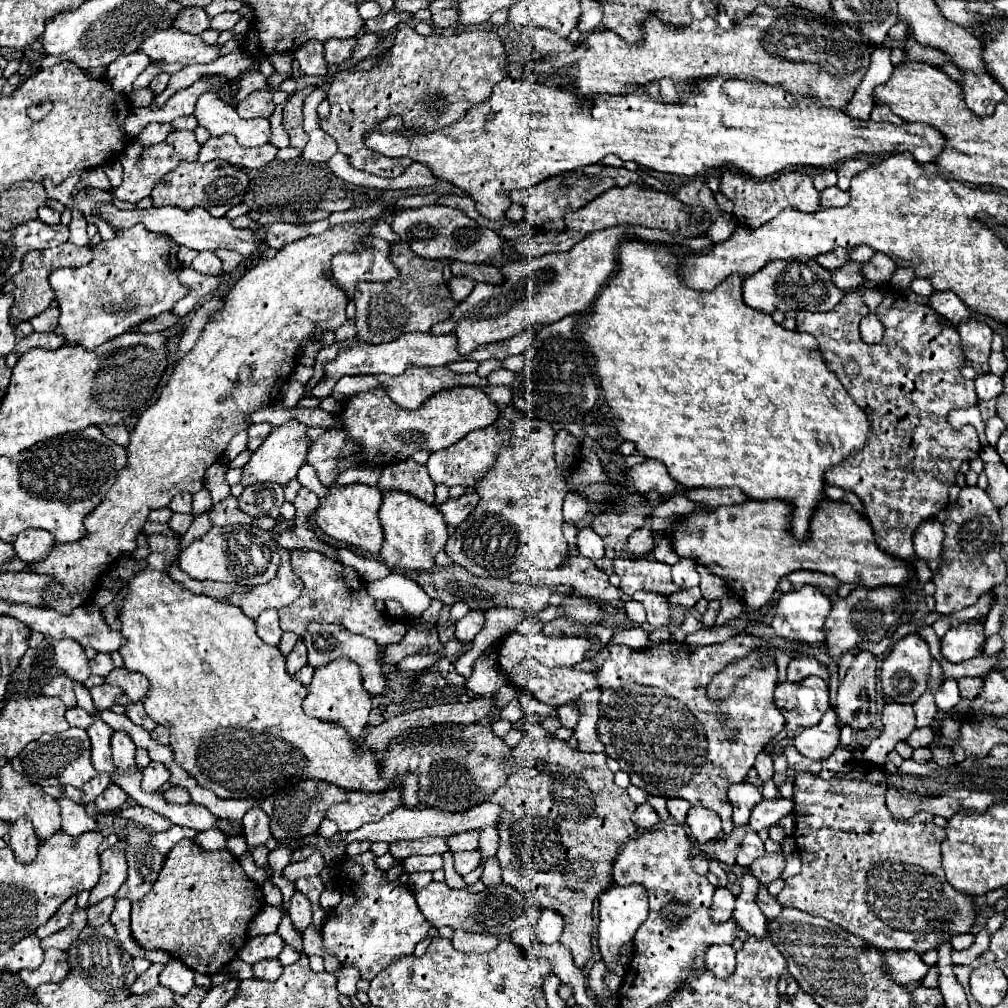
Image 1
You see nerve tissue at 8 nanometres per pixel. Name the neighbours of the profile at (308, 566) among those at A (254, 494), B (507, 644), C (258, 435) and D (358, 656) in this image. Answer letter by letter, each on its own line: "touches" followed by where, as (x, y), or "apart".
A: apart
B: apart
C: apart
D: touches (346, 628)

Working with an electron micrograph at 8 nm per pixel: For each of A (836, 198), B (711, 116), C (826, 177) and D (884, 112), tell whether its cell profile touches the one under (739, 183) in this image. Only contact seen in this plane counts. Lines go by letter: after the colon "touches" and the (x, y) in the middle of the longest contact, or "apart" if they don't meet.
A: touches (819, 199)
B: touches (780, 172)
C: touches (813, 183)
D: apart

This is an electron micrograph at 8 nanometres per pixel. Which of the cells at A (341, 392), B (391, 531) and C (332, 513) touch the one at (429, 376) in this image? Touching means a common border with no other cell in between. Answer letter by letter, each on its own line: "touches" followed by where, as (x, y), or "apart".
A: touches (376, 380)
B: apart
C: apart

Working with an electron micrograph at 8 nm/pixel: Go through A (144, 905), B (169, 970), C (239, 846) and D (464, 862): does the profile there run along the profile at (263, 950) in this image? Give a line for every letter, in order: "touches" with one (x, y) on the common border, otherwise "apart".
A: touches (240, 947)
B: apart
C: apart
D: apart

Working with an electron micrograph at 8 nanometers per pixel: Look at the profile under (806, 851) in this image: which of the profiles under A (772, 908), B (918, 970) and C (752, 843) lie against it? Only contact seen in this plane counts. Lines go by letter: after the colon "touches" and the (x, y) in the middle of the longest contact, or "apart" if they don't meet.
A: touches (779, 901)
B: touches (902, 950)
C: apart

